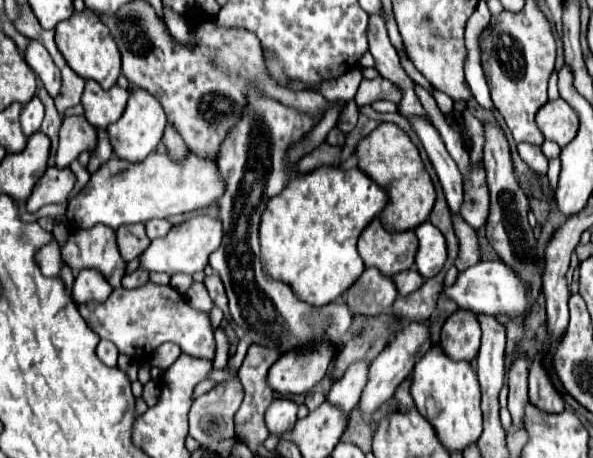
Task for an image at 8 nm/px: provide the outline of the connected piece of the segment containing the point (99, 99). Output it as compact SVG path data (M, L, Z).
M93 80L85 82L81 104L85 108L85 118L99 130L105 130L109 124L117 122L129 100L129 90L113 86L103 90Z

